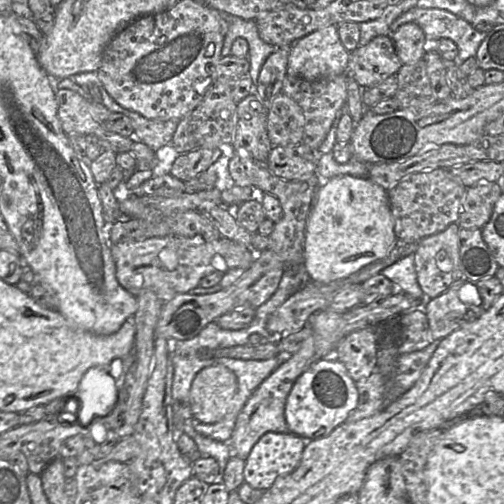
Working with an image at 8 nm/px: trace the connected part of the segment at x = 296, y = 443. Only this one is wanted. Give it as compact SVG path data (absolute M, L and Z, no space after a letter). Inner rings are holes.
M291 432L265 433L245 460L244 482L255 489L268 490L278 477L299 465L304 448L304 439Z

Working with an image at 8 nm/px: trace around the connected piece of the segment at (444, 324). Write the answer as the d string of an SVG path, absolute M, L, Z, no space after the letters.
M466 278L460 279L440 296L424 303L423 311L434 341L446 338L463 324L476 320L484 312L481 305L476 306L460 299L460 290L469 281Z

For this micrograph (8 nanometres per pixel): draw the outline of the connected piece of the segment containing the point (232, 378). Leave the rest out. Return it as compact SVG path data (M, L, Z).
M221 364L199 371L188 397L193 418L203 424L219 422L228 413L237 386L236 375Z

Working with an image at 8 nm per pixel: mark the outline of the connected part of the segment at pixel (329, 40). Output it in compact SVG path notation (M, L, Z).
M329 25L300 38L290 47L287 74L307 81L319 81L346 74L349 57L350 52L340 40L338 26Z

